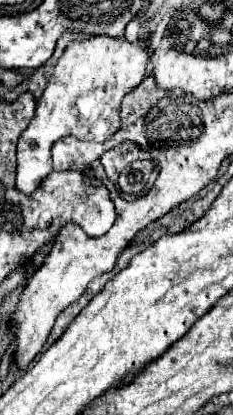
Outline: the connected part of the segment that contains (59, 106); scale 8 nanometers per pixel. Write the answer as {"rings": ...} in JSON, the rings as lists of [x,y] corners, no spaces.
{"rings":[[[92,36],[84,42],[70,42],[62,58],[58,60],[54,74],[38,100],[36,114],[30,122],[30,126],[22,132],[18,140],[18,166],[16,166],[16,190],[22,194],[32,194],[38,188],[38,182],[42,182],[52,172],[52,146],[56,140],[64,136],[76,136],[78,140],[90,140],[90,142],[104,142],[114,132],[120,130],[120,104],[122,98],[134,90],[144,80],[148,64],[148,54],[140,44],[130,44],[126,38],[106,38],[106,36]]]}

